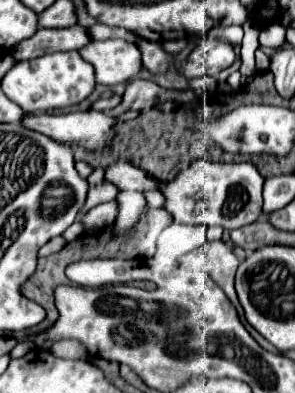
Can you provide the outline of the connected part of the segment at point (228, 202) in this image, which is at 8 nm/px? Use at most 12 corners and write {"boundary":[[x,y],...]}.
{"boundary":[[200,159],[162,183],[176,223],[232,231],[262,217],[252,163]]}

